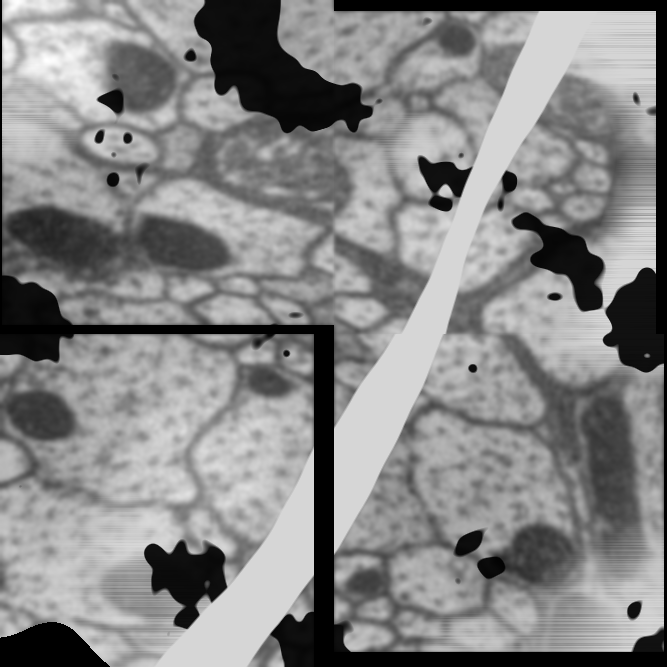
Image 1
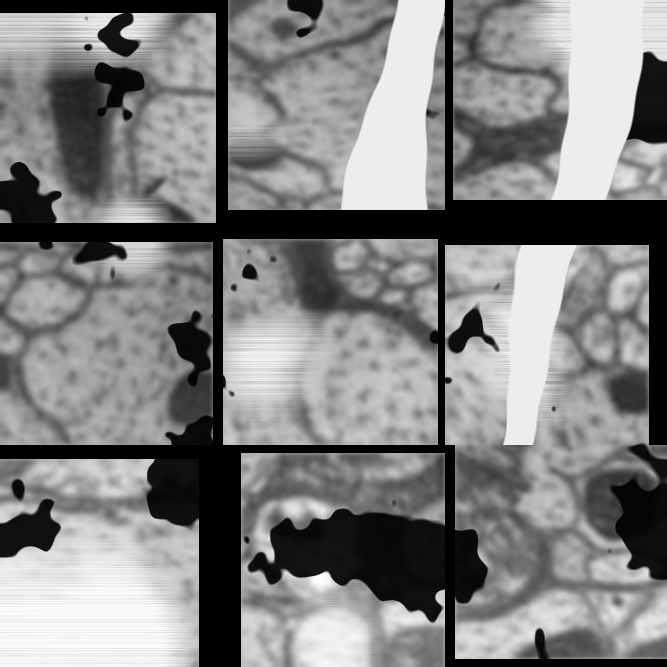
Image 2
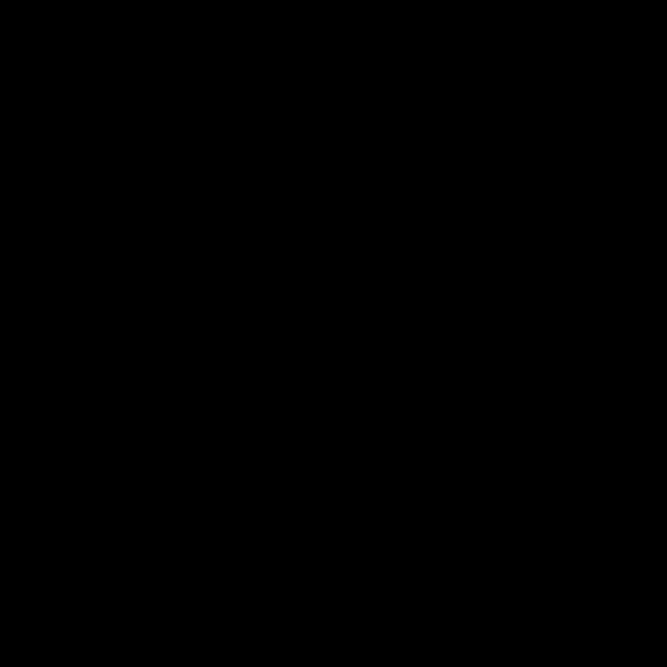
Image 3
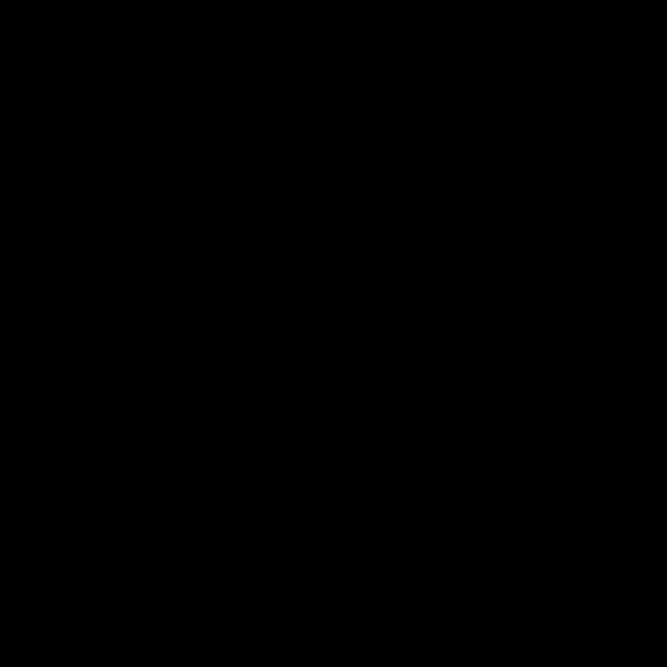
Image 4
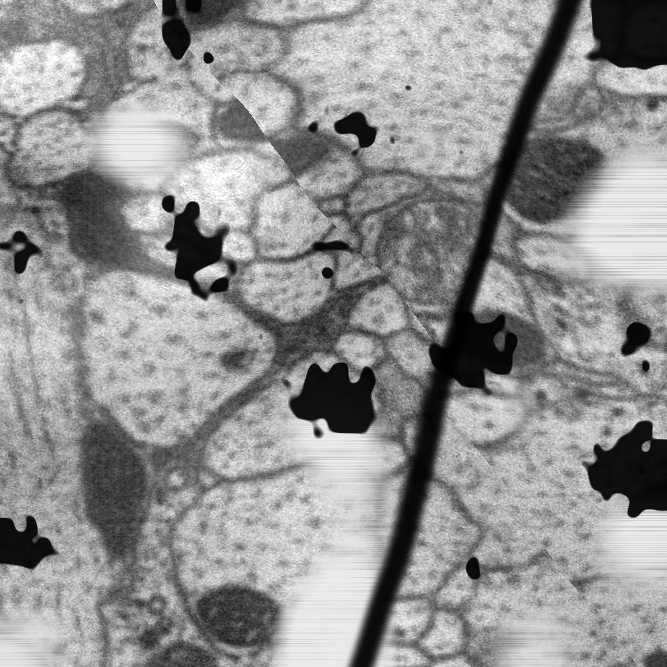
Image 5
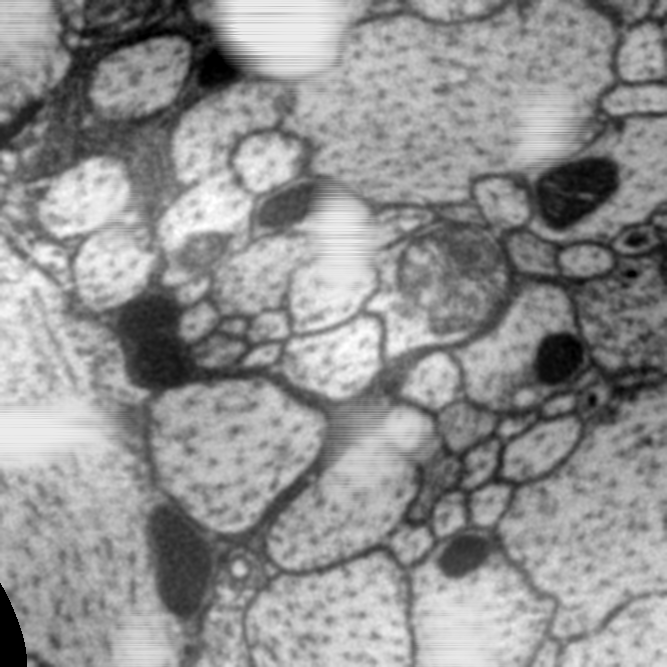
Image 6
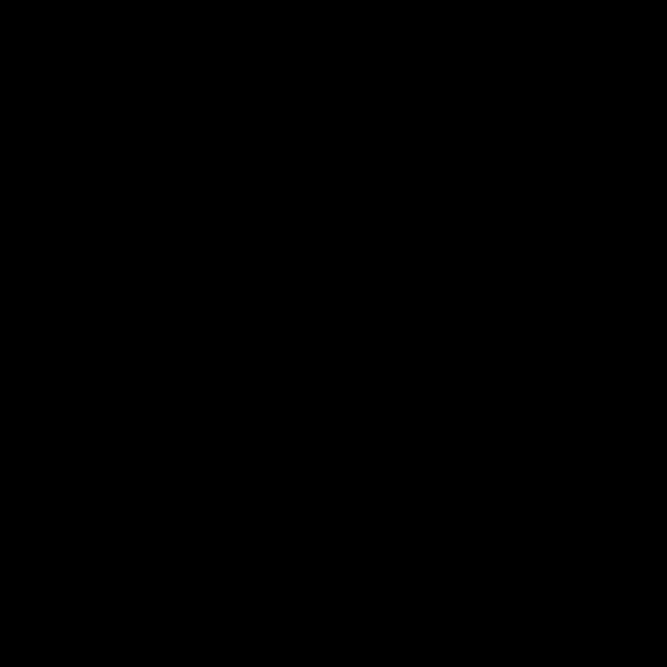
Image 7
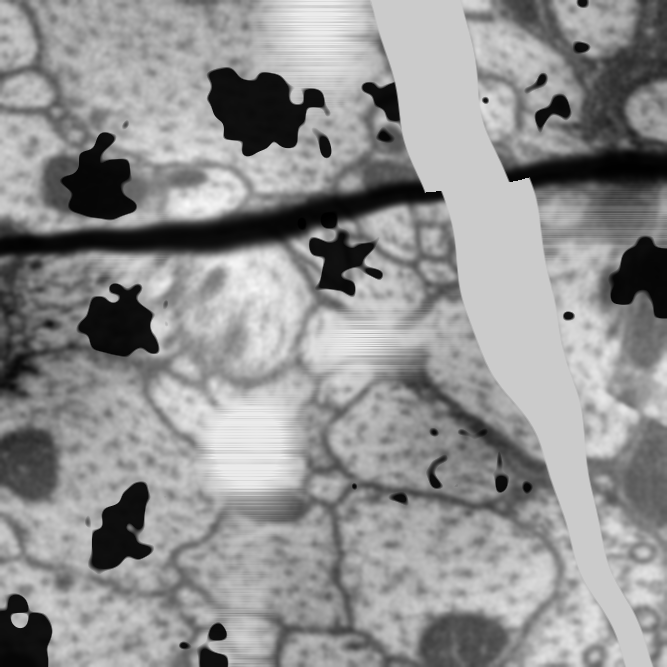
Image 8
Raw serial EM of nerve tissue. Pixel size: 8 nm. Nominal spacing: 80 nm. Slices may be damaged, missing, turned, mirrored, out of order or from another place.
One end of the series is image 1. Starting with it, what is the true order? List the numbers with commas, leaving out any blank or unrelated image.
1, 2, 5, 6, 8

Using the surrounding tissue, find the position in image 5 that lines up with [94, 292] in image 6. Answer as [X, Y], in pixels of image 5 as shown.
[45, 160]

